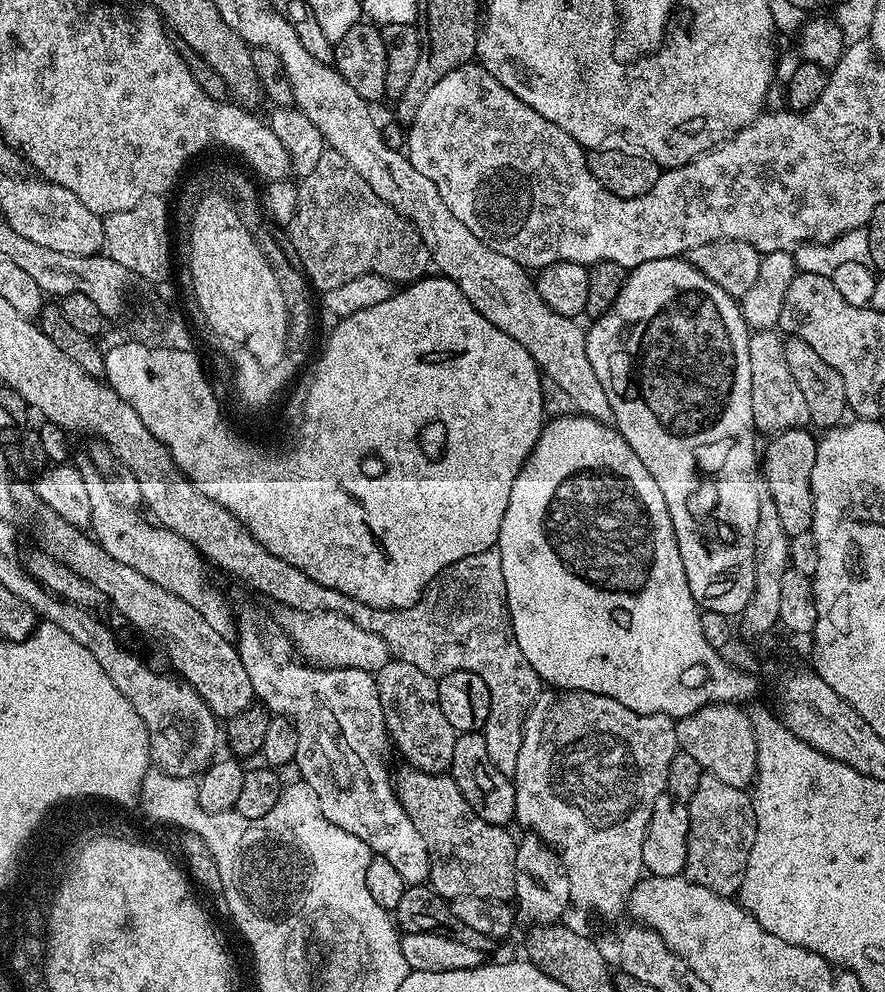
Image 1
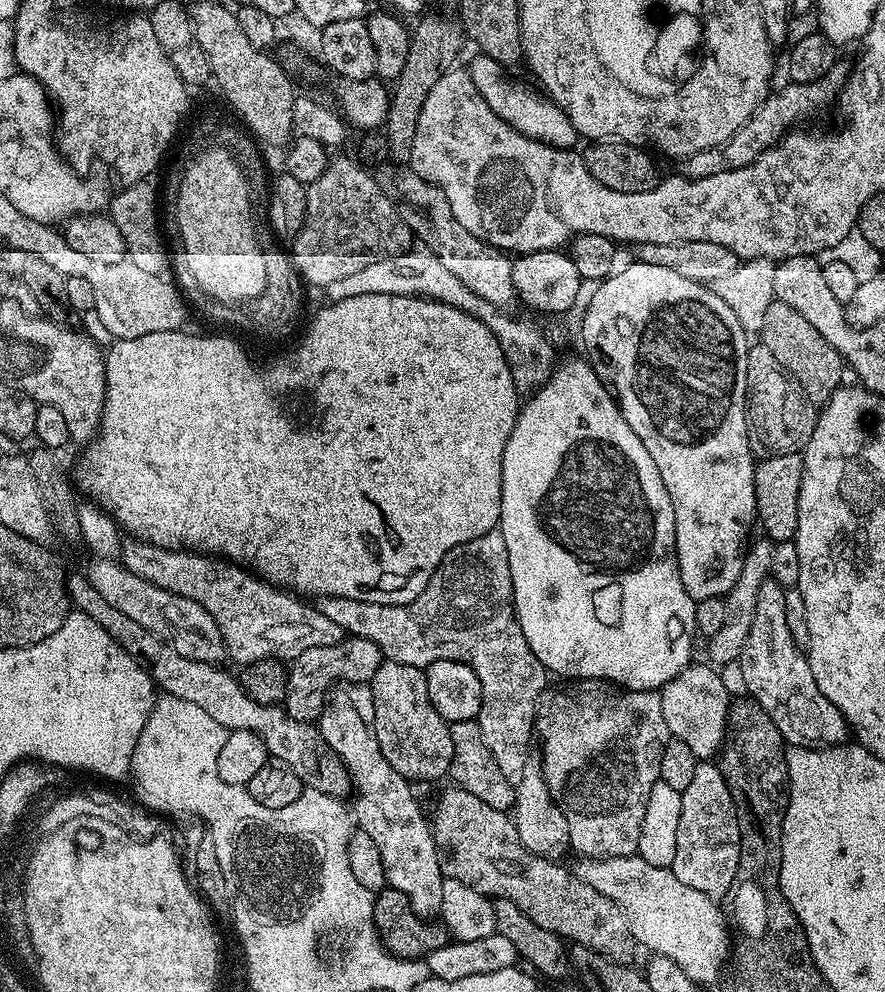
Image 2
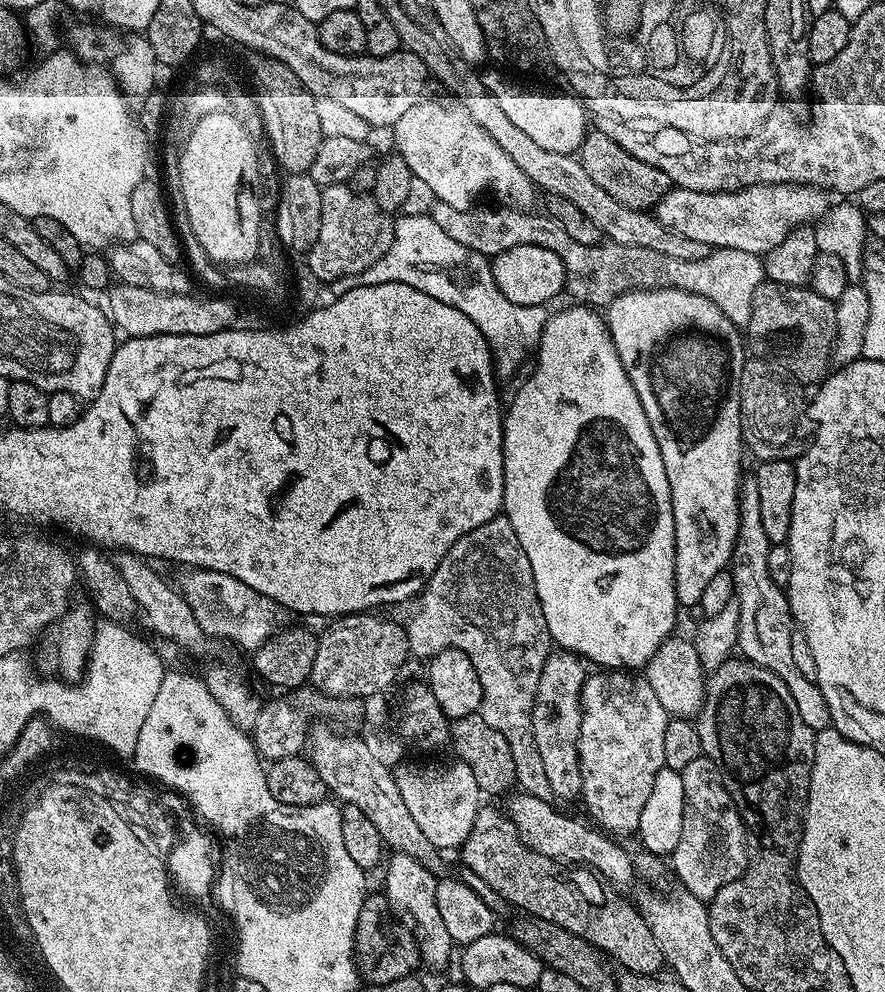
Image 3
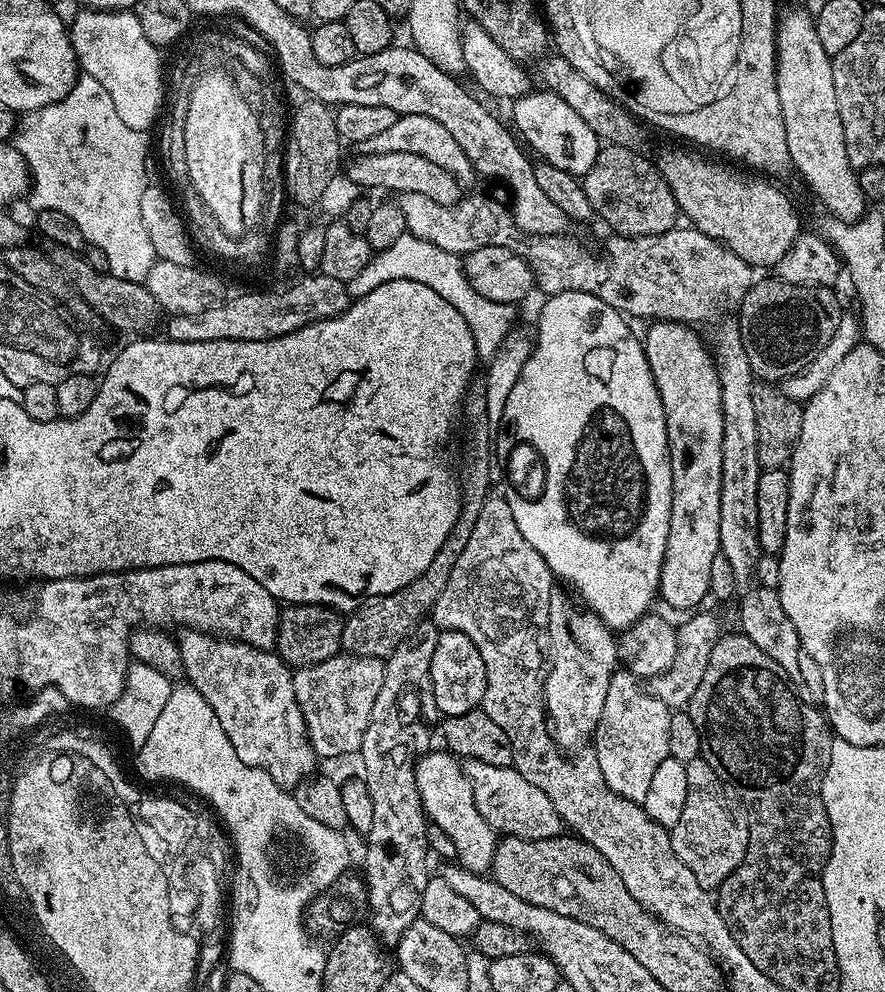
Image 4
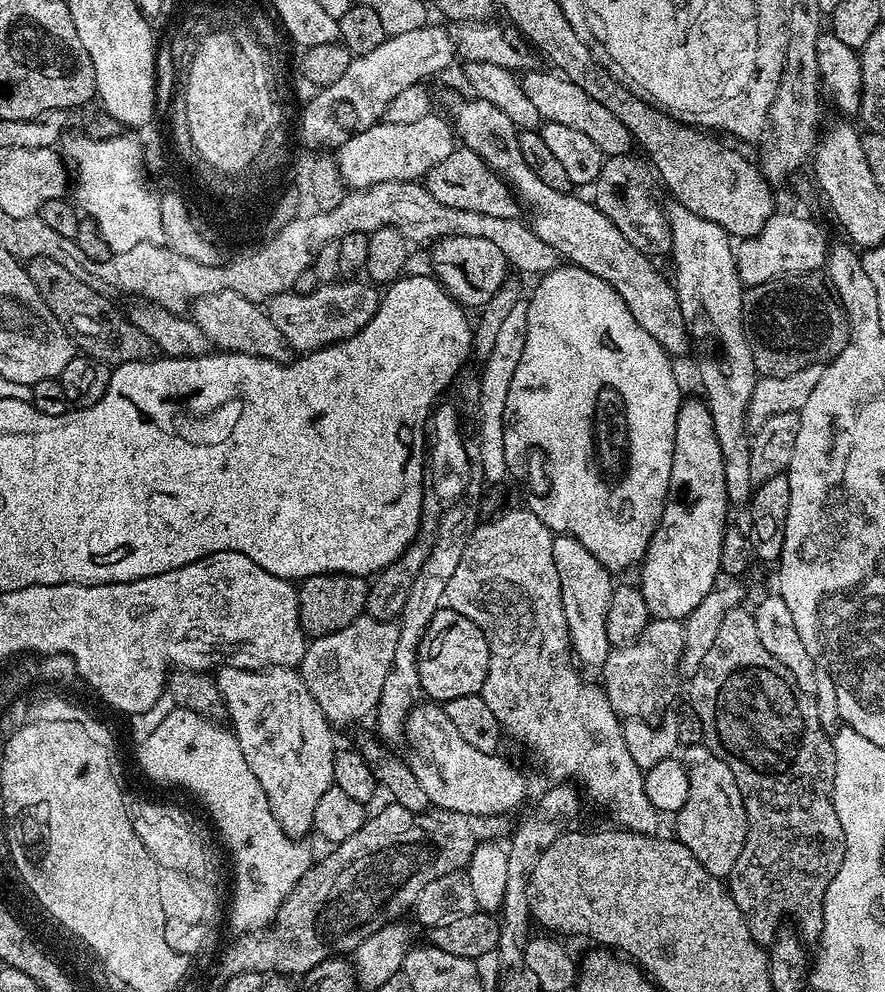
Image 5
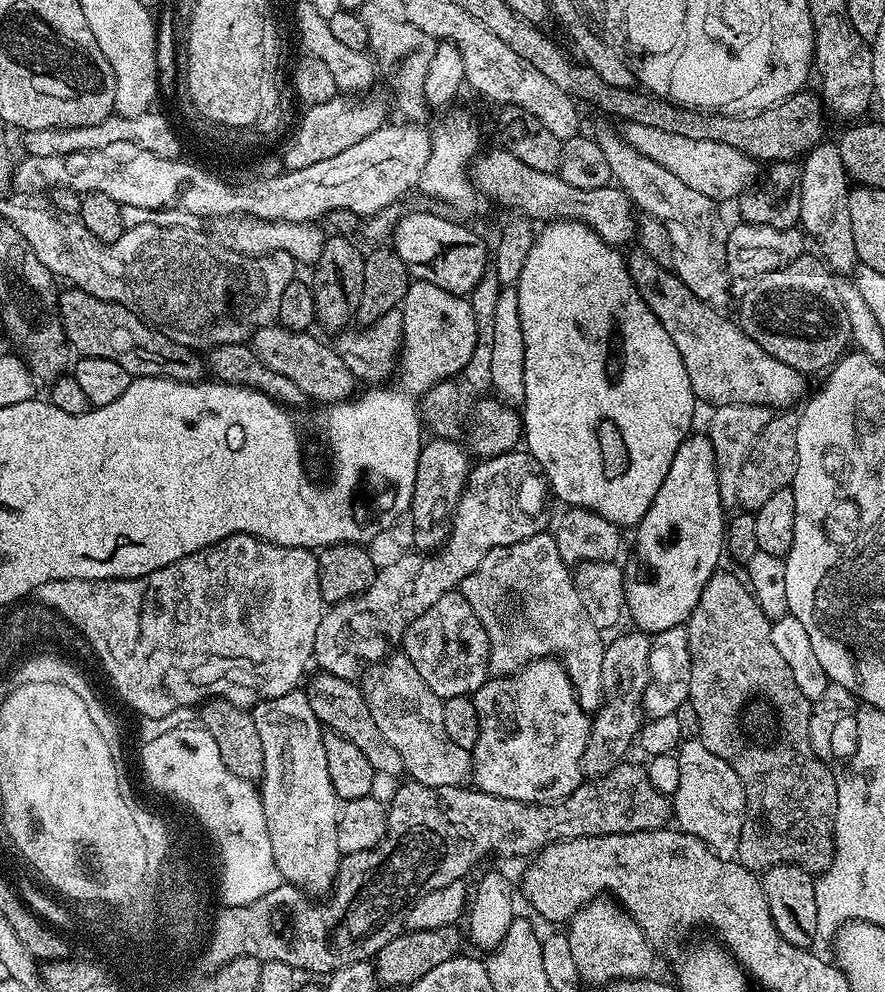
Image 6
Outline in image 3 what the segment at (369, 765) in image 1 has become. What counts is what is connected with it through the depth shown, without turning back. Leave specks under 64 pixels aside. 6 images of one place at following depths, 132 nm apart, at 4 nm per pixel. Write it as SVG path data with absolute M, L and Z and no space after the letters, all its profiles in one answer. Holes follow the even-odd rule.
M392 854L387 857L386 868L388 873L384 876L383 895L388 898L388 905L396 915L397 920L408 925L412 931L412 941L418 946L421 961L427 964L444 964L452 956L454 945L446 925L442 923L442 913L438 910L436 901L437 873L426 870L421 862L414 858Z

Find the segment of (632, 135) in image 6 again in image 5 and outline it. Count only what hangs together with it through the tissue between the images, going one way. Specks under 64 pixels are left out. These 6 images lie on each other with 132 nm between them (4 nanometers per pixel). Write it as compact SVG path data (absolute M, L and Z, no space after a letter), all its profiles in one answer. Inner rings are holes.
M528 70L523 73L522 87L526 98L534 102L534 108L538 110L541 121L550 124L561 124L562 126L571 126L574 130L579 130L581 134L586 134L598 150L604 152L605 157L609 156L626 156L633 151L634 139L630 130L606 110L606 106L601 106L596 99L590 98L586 90L574 86L564 76L557 74L555 71L536 72L537 70Z

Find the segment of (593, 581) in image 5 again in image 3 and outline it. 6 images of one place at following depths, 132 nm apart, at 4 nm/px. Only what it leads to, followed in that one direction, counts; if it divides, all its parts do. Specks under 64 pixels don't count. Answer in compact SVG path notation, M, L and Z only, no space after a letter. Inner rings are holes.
M549 651L546 666L538 678L536 701L532 711L532 733L542 754L542 766L550 782L550 790L555 799L572 800L580 796L580 755L576 743L580 737L580 695L586 679L586 664L573 652Z

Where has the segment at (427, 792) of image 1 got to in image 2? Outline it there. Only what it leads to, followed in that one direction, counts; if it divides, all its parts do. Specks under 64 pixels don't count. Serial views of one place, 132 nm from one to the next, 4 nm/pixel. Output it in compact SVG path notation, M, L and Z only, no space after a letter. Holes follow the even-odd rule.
M448 786L436 804L436 813L431 813L430 827L440 855L440 869L447 879L466 882L466 886L489 898L511 900L538 926L567 938L572 944L581 944L598 954L606 954L619 964L632 964L635 961L638 945L630 934L630 926L620 912L620 907L610 898L598 894L594 886L579 880L571 870L563 868L560 862L535 856L529 848L525 848L520 843L513 817L508 812L499 812L494 810L494 806L486 806L486 802L474 798L474 794L465 788Z

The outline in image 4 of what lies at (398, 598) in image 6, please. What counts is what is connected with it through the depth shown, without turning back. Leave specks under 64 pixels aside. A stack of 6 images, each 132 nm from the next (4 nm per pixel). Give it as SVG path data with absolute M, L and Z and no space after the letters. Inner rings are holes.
M337 654L316 665L297 667L293 671L294 694L304 715L308 740L317 757L359 753L374 700L382 687L384 663L375 656Z

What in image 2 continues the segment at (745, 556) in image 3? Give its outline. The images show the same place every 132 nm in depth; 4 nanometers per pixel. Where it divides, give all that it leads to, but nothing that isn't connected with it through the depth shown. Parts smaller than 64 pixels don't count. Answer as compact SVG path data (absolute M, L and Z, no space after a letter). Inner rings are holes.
M769 578L759 581L754 602L754 622L750 622L750 634L739 661L747 695L757 700L753 701L760 711L772 719L774 726L778 726L789 745L835 748L849 739L848 721L838 706L824 697L822 690L818 690L808 657L790 634L790 626L786 623L786 590L776 580Z

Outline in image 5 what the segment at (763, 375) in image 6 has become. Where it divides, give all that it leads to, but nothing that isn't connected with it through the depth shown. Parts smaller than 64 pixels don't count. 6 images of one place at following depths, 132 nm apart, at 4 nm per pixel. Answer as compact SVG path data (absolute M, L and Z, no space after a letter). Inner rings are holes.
M464 98L459 101L460 104L453 110L450 115L451 123L454 125L455 135L458 137L459 143L465 148L474 150L474 154L481 156L488 164L488 167L504 177L508 181L513 193L521 201L526 202L526 208L532 211L532 220L530 219L530 227L534 234L538 234L538 238L542 238L542 242L546 242L546 246L550 246L557 254L557 257L564 256L571 265L580 267L595 276L601 276L607 280L610 286L614 286L614 290L618 290L618 294L622 298L622 302L626 302L626 306L630 306L630 314L634 314L634 319L642 326L642 330L646 330L646 334L650 334L650 338L654 338L654 342L662 345L669 357L684 356L688 352L688 344L690 345L690 337L688 328L684 325L682 318L682 310L680 303L676 300L676 289L673 281L668 280L655 268L653 257L648 256L642 250L638 250L631 242L626 242L622 230L618 230L618 226L614 226L614 222L610 222L610 218L606 218L600 211L596 209L595 203L579 200L578 197L572 196L568 192L559 192L558 190L550 190L550 186L546 186L546 182L542 182L542 178L538 178L538 174L534 174L534 170L530 170L530 166L526 166L526 158L522 158L522 150L518 150L518 138L520 132L514 122L510 122L510 118L506 118L506 114L502 114L502 110L498 110L498 106L494 106L490 102L479 98Z

